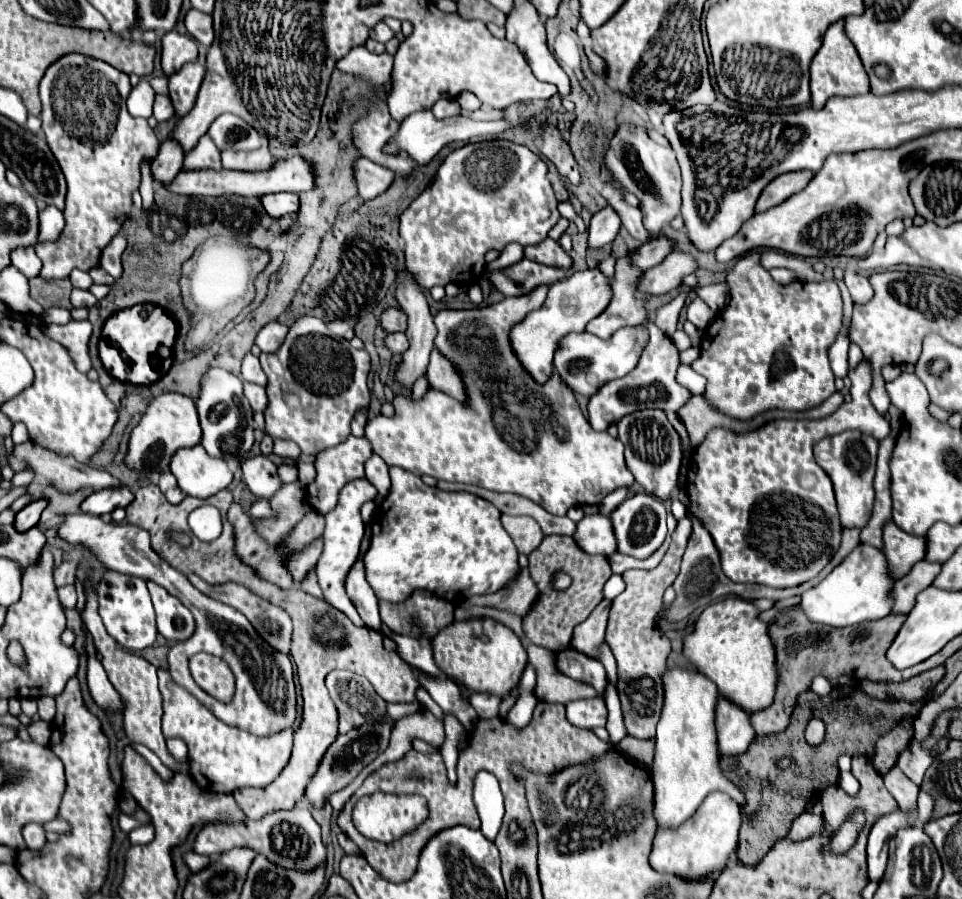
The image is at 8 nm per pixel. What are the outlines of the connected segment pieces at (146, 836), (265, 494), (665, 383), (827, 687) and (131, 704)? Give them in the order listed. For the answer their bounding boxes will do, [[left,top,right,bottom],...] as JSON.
[[130,825,154,845],[240,455,282,499],[588,321,692,431],[812,675,836,695],[82,583,188,773]]

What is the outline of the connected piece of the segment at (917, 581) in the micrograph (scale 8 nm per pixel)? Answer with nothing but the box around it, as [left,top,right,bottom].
[892,561,942,613]

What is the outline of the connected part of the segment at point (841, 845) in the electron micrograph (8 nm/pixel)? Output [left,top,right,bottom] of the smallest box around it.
[832,813,864,853]

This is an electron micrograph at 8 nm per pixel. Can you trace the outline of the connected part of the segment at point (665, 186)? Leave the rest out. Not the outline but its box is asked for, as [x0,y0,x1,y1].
[606,127,682,235]

